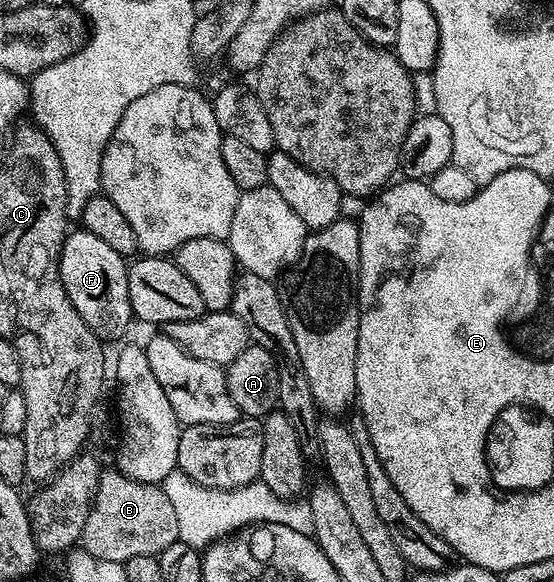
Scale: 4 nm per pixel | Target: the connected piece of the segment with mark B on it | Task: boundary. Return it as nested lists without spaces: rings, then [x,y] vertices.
[[[117,469],[101,474],[79,540],[81,550],[99,560],[124,564],[132,557],[159,557],[179,539],[178,513],[176,507],[170,505],[163,486],[131,480]]]

